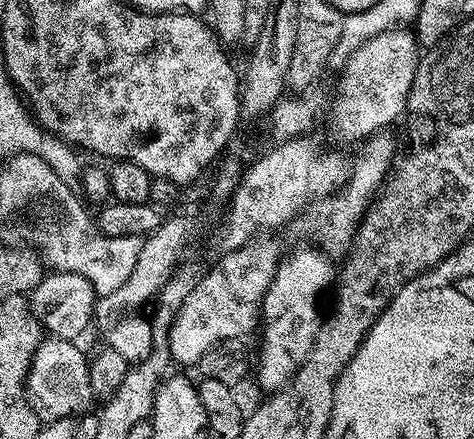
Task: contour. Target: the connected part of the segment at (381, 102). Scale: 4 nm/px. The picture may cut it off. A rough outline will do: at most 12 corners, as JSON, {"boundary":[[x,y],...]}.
{"boundary":[[409,28],[350,53],[330,125],[361,142],[406,113],[420,60]]}

